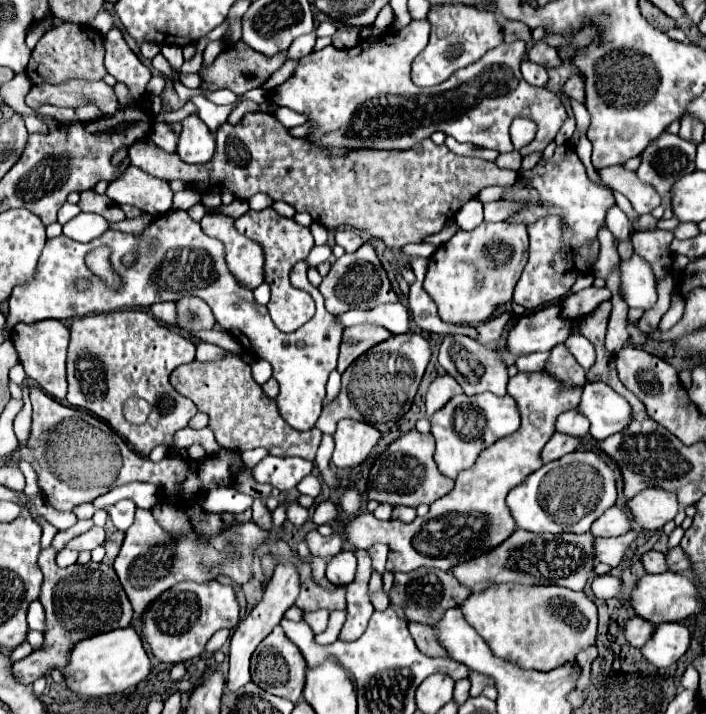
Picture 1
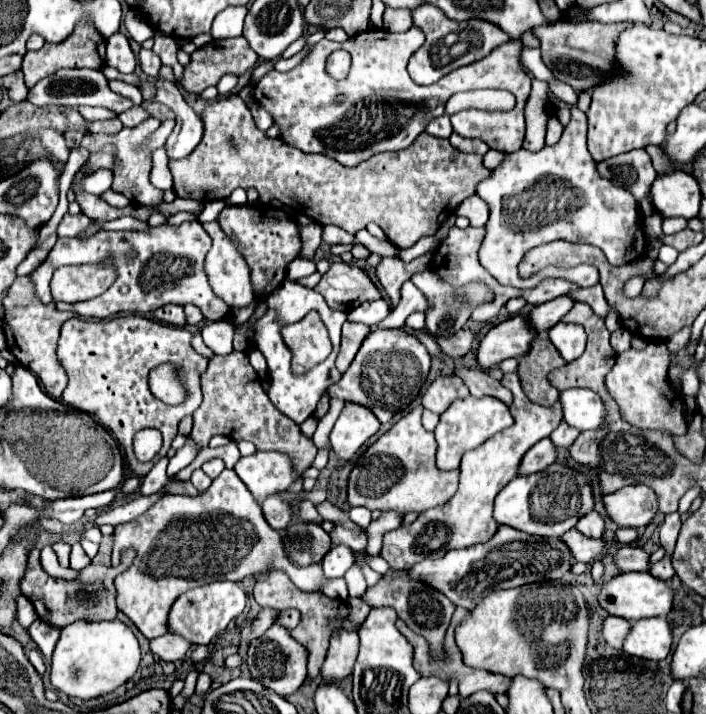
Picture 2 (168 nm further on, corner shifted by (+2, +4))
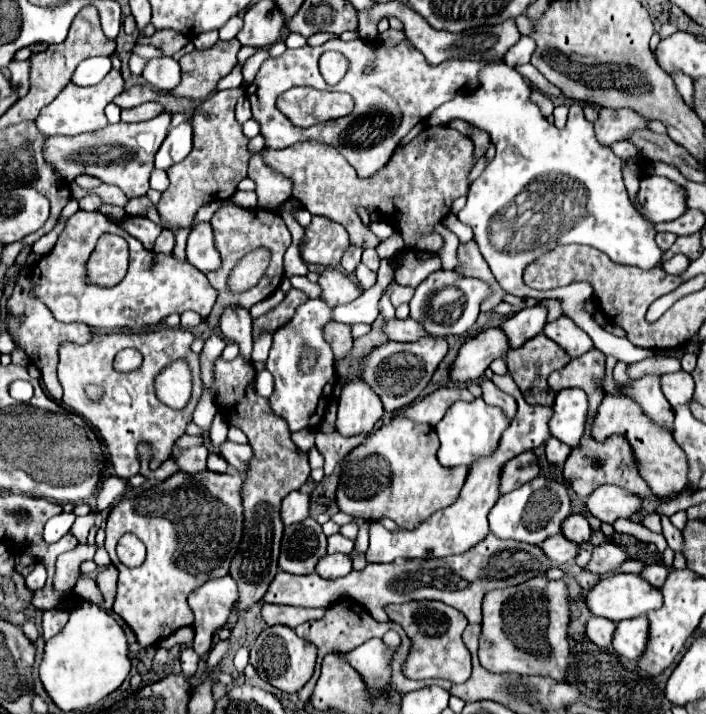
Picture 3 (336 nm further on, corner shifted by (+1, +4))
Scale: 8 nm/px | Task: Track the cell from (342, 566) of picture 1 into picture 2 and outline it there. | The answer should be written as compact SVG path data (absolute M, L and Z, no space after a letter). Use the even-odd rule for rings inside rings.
M334 546L322 558L322 568L326 578L342 578L346 570L354 564L354 552L346 546Z

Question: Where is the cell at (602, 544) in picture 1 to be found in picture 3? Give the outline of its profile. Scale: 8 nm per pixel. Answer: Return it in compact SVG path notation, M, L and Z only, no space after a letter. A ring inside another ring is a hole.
M563 534L551 536L551 538L547 538L547 540L545 540L543 544L539 544L539 546L545 550L545 554L551 558L553 564L563 564L563 562L573 560L573 558L579 554L579 548L581 548L579 544L567 540Z

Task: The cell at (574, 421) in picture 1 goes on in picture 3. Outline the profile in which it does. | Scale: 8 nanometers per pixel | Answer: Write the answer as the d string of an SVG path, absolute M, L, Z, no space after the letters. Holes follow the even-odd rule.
M549 438L545 444L545 454L551 464L563 464L567 460L569 452L571 452L571 448L567 448L567 444L563 444L561 440Z

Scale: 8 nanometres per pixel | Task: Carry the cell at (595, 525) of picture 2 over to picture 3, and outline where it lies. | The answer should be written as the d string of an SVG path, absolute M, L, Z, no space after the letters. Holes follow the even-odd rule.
M571 514L565 522L563 522L563 528L561 528L561 534L577 544L583 544L583 542L589 542L591 538L591 526L587 522L587 518L583 514Z

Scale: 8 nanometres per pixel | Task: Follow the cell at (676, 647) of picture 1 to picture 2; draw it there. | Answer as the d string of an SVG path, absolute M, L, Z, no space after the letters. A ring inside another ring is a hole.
M646 618L632 624L622 650L646 660L664 660L672 646L672 628L666 618Z

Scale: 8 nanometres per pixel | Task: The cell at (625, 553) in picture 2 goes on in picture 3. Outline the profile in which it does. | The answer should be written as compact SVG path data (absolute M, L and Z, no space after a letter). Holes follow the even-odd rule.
M603 542L599 548L593 550L593 558L587 564L587 570L591 572L599 572L601 576L611 574L613 570L617 570L627 558L627 554L613 542Z

